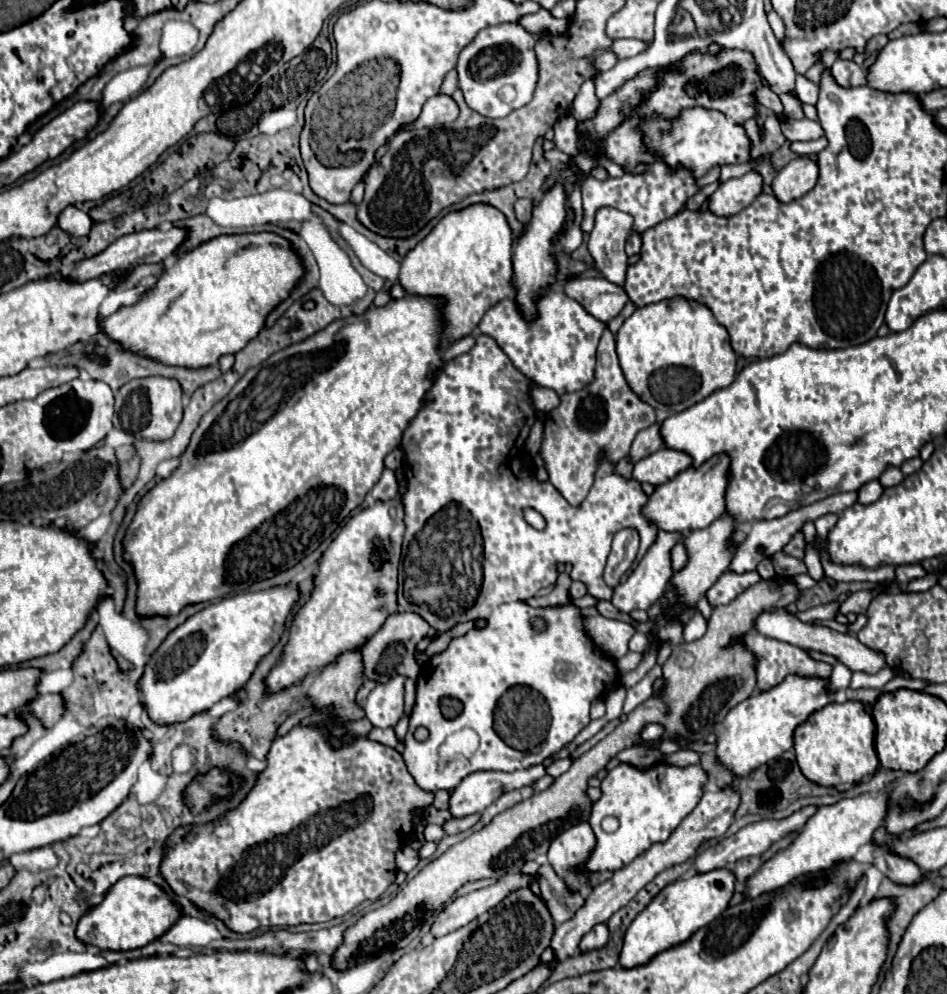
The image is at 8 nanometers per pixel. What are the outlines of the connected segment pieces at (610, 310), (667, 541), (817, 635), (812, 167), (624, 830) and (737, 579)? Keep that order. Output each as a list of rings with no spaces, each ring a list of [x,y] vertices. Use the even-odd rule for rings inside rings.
[[[574,279],[564,287],[564,293],[602,323],[614,319],[628,301],[626,291],[606,279]]]
[[[658,531],[658,539],[656,543],[648,549],[648,553],[644,555],[644,559],[638,563],[638,567],[634,569],[634,573],[624,581],[618,583],[614,587],[614,595],[610,599],[610,603],[622,611],[622,613],[630,613],[634,609],[644,609],[648,611],[666,591],[666,585],[672,577],[672,565],[670,565],[670,549],[676,545],[678,541],[678,533],[666,533],[666,531]]]
[[[772,609],[772,611],[762,611],[760,615],[756,615],[752,627],[754,627],[754,631],[758,631],[760,635],[766,635],[766,637],[772,637],[772,639],[778,639],[778,641],[796,645],[796,647],[800,647],[800,649],[806,649],[806,651],[818,651],[818,653],[832,655],[832,657],[836,657],[838,661],[842,661],[846,667],[850,667],[852,671],[878,673],[882,667],[886,667],[884,655],[872,651],[872,649],[866,647],[866,645],[862,645],[862,643],[856,639],[856,635],[844,635],[844,633],[838,633],[838,631],[828,629],[828,627],[824,627],[824,625],[804,623],[804,621],[800,621],[796,615],[788,613],[786,609],[778,609],[778,611],[776,611],[776,609]]]
[[[796,157],[780,169],[772,181],[774,197],[780,203],[790,203],[804,197],[818,181],[818,165],[810,157]]]
[[[658,763],[648,771],[638,771],[632,765],[620,765],[616,769],[612,769],[606,779],[602,781],[602,799],[594,803],[592,807],[592,815],[590,815],[590,825],[596,833],[596,849],[592,853],[592,857],[586,863],[586,871],[618,871],[622,867],[626,867],[630,861],[634,861],[638,855],[642,855],[644,851],[648,851],[654,843],[662,843],[670,837],[670,833],[680,825],[680,821],[698,805],[700,797],[702,797],[702,789],[706,783],[706,773],[700,765],[692,765],[692,767],[672,767],[672,765],[664,765]],[[604,817],[616,817],[620,821],[620,827],[614,833],[606,833],[600,823]]]
[[[756,571],[750,573],[724,573],[706,593],[710,605],[728,605],[730,601],[734,601],[740,593],[744,593],[748,587],[756,585],[762,577]]]

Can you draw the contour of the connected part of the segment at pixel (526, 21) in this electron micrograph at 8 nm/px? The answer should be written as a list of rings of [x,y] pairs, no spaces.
[[[540,9],[538,13],[532,13],[532,15],[524,15],[520,19],[520,25],[530,31],[532,35],[540,35],[544,31],[552,33],[552,35],[562,35],[566,29],[568,29],[568,19],[554,19],[550,15],[550,11],[546,9]]]

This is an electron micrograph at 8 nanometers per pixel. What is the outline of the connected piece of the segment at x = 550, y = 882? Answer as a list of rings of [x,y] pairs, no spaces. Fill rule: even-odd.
[[[540,865],[538,877],[540,877],[538,879],[540,893],[546,899],[554,921],[564,923],[572,919],[572,915],[584,905],[584,897],[578,893],[570,893],[566,883],[554,873],[550,865]]]

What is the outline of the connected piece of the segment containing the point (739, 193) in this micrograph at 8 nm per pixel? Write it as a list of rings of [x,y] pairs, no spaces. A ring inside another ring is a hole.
[[[756,171],[722,183],[708,199],[708,209],[720,217],[732,217],[762,193],[762,177]]]

